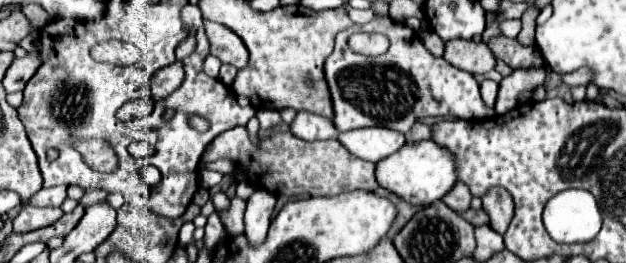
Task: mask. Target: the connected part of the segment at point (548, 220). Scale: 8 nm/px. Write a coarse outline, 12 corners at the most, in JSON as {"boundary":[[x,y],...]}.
{"boundary":[[562,190],[544,208],[546,232],[584,244],[602,226],[596,198]]}

